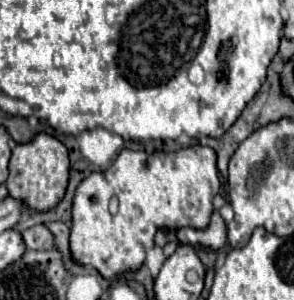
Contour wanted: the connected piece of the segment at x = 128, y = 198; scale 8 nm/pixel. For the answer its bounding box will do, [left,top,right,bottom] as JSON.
[70,145,220,279]

